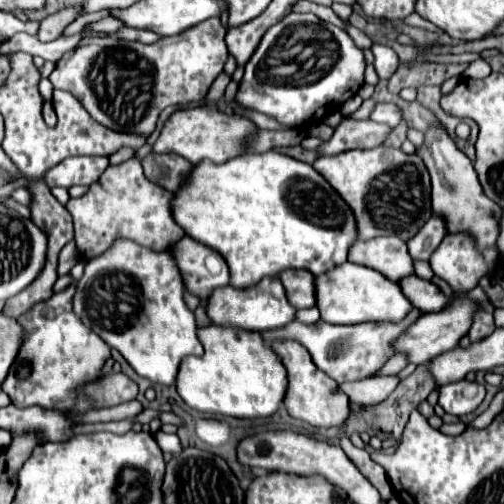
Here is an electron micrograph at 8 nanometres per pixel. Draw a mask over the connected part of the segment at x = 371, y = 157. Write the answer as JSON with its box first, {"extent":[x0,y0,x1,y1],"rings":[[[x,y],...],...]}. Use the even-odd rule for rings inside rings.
{"extent":[315,147,431,241],"rings":[[[377,147],[377,149],[351,149],[339,155],[321,155],[315,159],[317,169],[329,185],[351,207],[357,221],[359,239],[367,241],[379,235],[397,235],[409,241],[431,217],[431,181],[421,157],[407,155],[401,149]],[[419,181],[419,189],[417,189]]]}

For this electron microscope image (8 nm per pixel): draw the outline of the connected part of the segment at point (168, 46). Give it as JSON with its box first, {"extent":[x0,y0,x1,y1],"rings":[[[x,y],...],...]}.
{"extent":[49,17,229,135],"rings":[[[211,17],[175,37],[161,37],[159,41],[149,45],[139,41],[123,41],[113,35],[83,37],[73,51],[65,53],[57,61],[53,73],[49,75],[49,81],[53,83],[55,89],[69,91],[73,97],[77,97],[79,103],[89,111],[89,115],[101,125],[113,131],[151,135],[155,131],[157,117],[165,107],[201,101],[207,95],[211,83],[223,71],[223,65],[229,57],[225,45],[225,33],[227,29],[219,21],[219,17]]]}

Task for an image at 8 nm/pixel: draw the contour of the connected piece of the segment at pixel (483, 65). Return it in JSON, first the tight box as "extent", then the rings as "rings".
{"extent":[465,59,491,79],"rings":[[[477,59],[477,61],[473,61],[473,63],[467,67],[465,77],[471,77],[471,79],[485,79],[489,73],[491,73],[489,63],[483,61],[483,59]]]}

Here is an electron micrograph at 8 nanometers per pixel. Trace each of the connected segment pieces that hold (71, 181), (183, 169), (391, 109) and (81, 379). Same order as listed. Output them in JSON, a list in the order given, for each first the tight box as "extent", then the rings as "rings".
[{"extent":[45,155,109,187],"rings":[[[85,155],[85,157],[67,157],[59,165],[47,171],[45,181],[49,187],[61,185],[61,187],[73,187],[73,185],[91,185],[95,183],[101,173],[107,169],[109,159],[97,157],[97,155]]]},{"extent":[141,153,191,193],"rings":[[[177,153],[147,155],[141,159],[141,165],[145,169],[145,175],[153,183],[165,187],[171,193],[175,193],[181,187],[183,177],[189,175],[189,171],[191,171],[191,165]]]},{"extent":[371,103,401,127],"rings":[[[379,103],[371,113],[371,119],[377,123],[387,123],[389,127],[397,127],[401,123],[401,109],[395,103]]]},{"extent":[1,285,111,411],"rings":[[[71,285],[47,301],[35,303],[19,317],[19,323],[25,327],[27,335],[1,387],[13,405],[37,405],[43,409],[69,411],[73,409],[73,403],[77,403],[79,389],[85,383],[95,383],[103,377],[101,369],[111,357],[111,349],[99,339],[99,335],[93,335],[93,331],[85,329],[77,315],[73,315],[73,291],[75,287]]]}]

